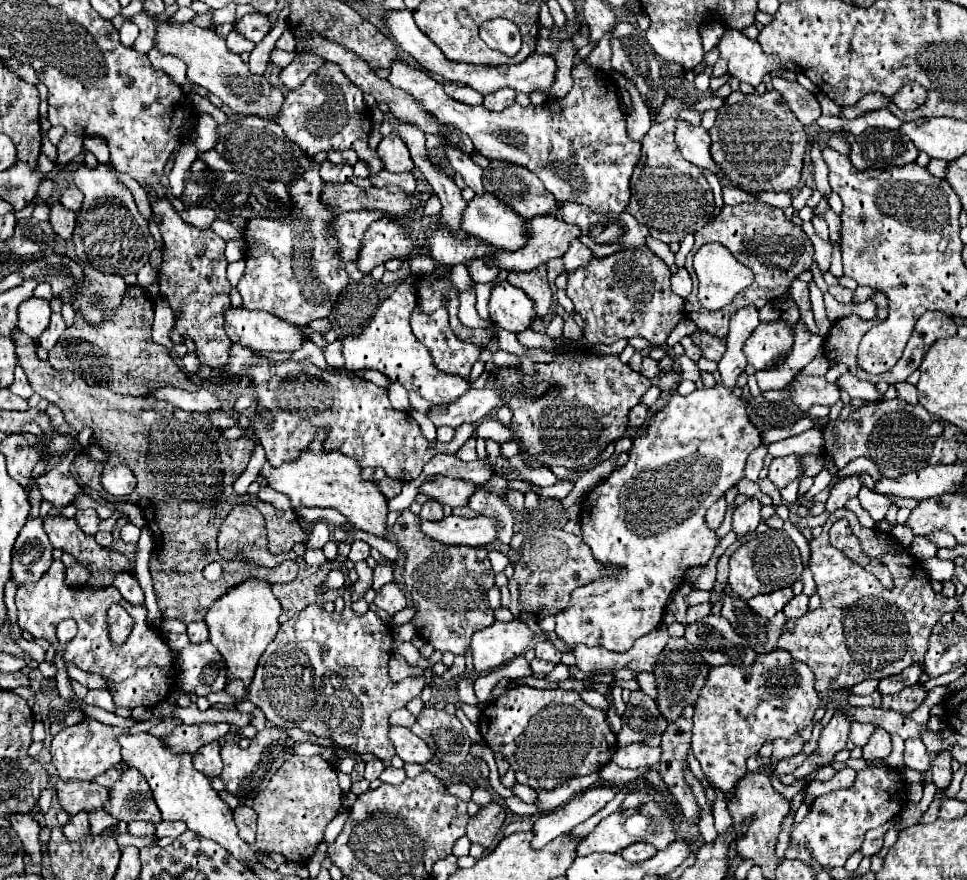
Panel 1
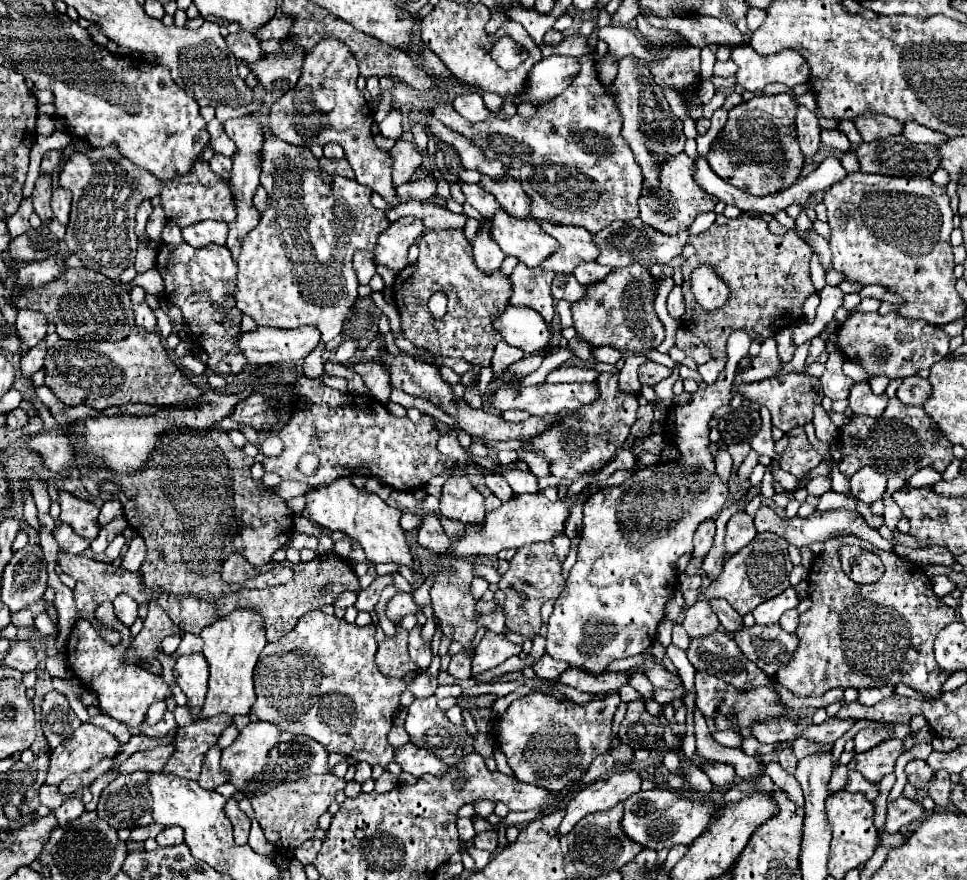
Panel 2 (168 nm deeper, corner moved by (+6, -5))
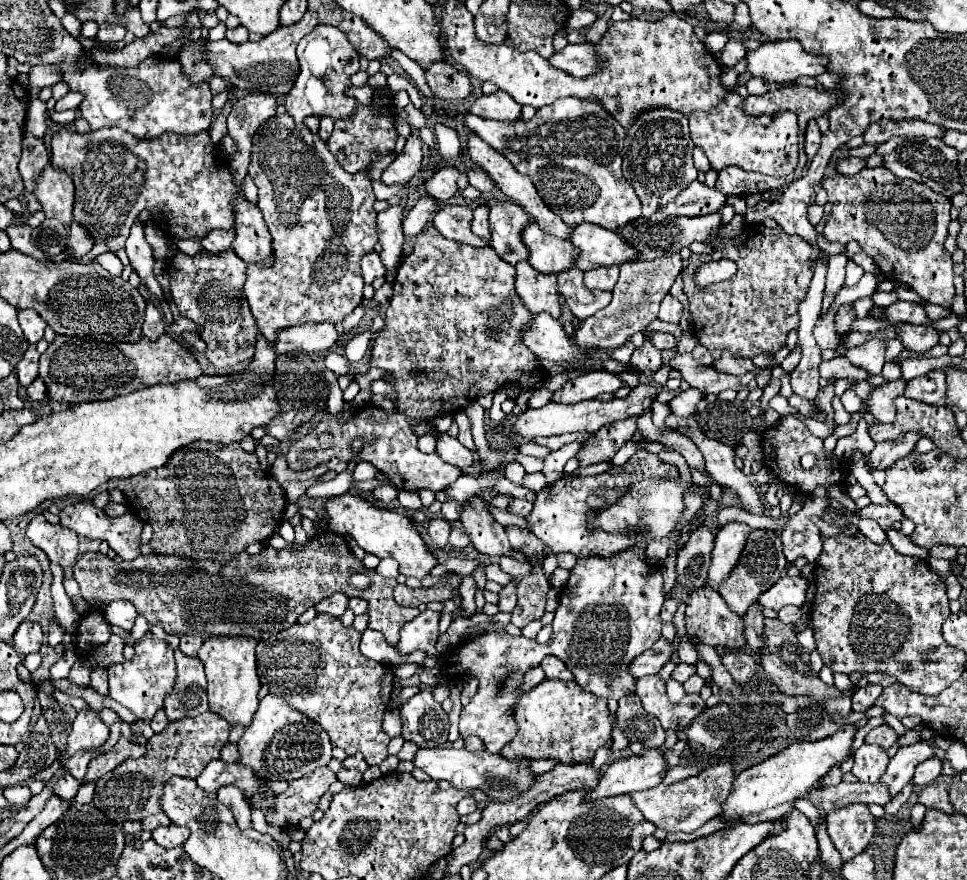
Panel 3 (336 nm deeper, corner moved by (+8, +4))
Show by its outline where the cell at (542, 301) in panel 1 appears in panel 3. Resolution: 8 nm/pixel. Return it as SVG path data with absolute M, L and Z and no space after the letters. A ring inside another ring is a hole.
M518 262L516 294L530 312L548 312L552 318L560 316L556 274L540 274L528 262Z

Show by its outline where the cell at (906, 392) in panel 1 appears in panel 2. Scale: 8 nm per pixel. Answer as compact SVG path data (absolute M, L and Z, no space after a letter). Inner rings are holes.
M914 375L904 379L904 383L896 391L896 397L906 405L922 405L928 393L930 393L930 381Z

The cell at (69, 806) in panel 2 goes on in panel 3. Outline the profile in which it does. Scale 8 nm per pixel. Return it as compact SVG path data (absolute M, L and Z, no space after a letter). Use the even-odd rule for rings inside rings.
M66 774L66 776L64 776L62 780L58 780L58 784L54 786L54 794L56 794L60 800L72 804L74 798L76 798L78 788L80 788L80 784L76 782L76 778L72 778L70 774Z

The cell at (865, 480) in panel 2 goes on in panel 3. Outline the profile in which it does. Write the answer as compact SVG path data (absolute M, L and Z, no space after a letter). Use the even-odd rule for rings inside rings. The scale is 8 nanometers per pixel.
M908 434L908 436L900 438L900 440L896 440L896 444L892 444L892 442L878 444L868 456L868 468L870 470L890 468L892 462L898 462L900 458L908 456L918 440L920 440L920 434Z

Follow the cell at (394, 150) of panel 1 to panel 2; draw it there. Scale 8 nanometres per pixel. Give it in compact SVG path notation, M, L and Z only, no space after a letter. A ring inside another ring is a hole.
M400 139L394 149L390 151L394 157L394 173L392 173L392 183L394 187L400 187L408 181L412 181L412 175L422 167L424 157L422 153L414 147L414 143Z

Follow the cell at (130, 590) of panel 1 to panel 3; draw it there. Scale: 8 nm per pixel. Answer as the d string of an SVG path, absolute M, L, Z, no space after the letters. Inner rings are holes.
M116 600L104 608L104 616L108 618L110 624L120 626L124 630L132 630L134 618L136 618L136 608L128 600Z

